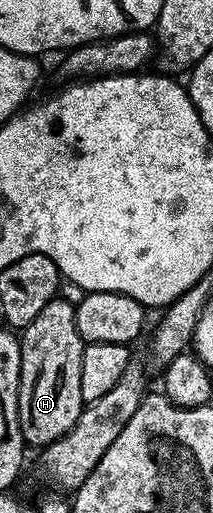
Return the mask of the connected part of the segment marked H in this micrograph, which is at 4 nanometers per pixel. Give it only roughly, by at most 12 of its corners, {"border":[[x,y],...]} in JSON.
{"border":[[50,301],[19,333],[18,414],[43,450],[78,422],[76,306]]}

